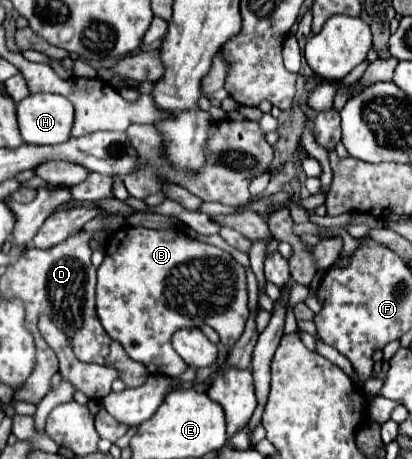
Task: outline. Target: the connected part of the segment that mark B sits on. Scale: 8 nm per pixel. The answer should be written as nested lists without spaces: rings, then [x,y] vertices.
[[[123,227],[107,237],[105,259],[97,269],[97,317],[109,335],[123,345],[133,361],[143,363],[151,373],[163,373],[179,377],[187,365],[171,347],[171,335],[181,327],[209,325],[219,333],[223,345],[233,347],[245,329],[249,315],[247,307],[247,279],[245,269],[223,249],[191,239],[181,229],[147,229],[147,227]]]

